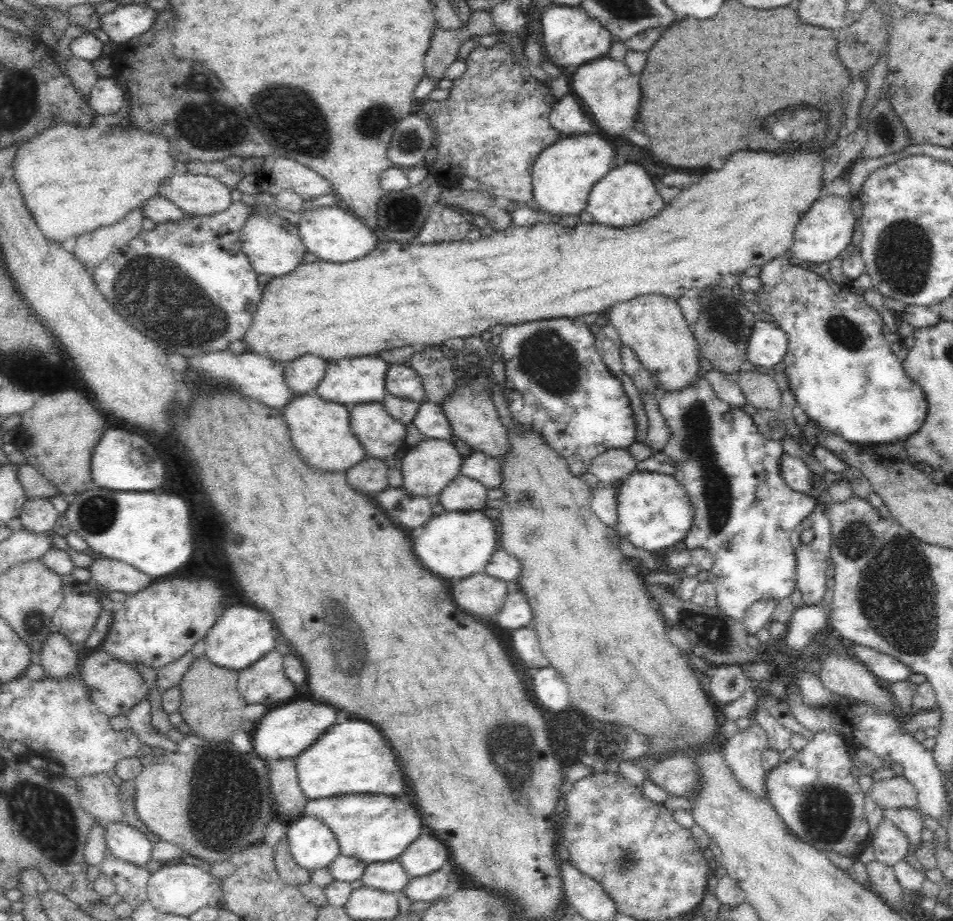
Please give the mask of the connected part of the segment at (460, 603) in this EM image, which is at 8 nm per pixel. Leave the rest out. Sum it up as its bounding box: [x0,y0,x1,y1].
[452,573,508,623]

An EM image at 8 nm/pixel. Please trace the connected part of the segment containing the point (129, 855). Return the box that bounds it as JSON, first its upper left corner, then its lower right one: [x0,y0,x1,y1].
[104,822,152,868]

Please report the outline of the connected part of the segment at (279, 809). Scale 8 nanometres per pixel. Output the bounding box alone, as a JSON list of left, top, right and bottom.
[268,758,308,822]

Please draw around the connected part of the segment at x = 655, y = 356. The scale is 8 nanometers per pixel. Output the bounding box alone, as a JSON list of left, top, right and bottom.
[608,294,705,392]

